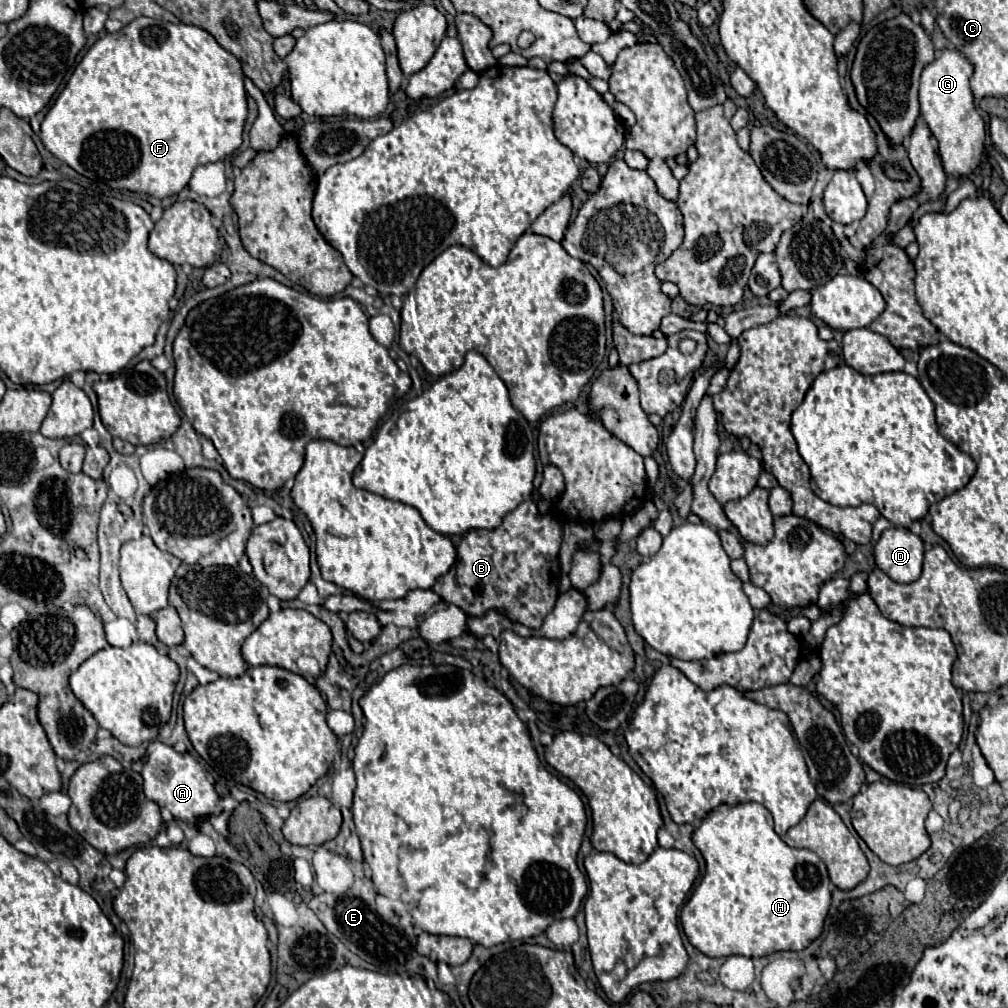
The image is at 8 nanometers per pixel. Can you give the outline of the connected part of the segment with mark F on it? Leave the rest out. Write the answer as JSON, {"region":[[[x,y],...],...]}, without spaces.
{"region":[[[136,18],[130,24],[126,24],[120,32],[106,34],[100,38],[82,58],[82,62],[76,66],[72,78],[68,80],[66,88],[60,92],[52,108],[48,110],[46,118],[42,120],[42,144],[46,150],[50,150],[58,160],[66,162],[70,168],[74,168],[78,174],[94,180],[94,182],[104,182],[110,188],[116,190],[132,190],[132,192],[142,192],[158,198],[174,196],[182,192],[196,166],[200,164],[210,164],[224,160],[228,154],[240,148],[242,144],[242,130],[244,130],[244,120],[246,120],[248,108],[246,108],[246,90],[244,90],[244,72],[242,64],[236,56],[228,54],[206,30],[190,24],[172,24],[164,20],[154,20],[154,18]]]}

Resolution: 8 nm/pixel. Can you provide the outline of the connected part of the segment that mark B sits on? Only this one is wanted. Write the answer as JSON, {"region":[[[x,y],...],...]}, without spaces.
{"region":[[[522,502],[496,530],[470,530],[464,534],[456,564],[436,580],[432,590],[470,616],[500,610],[510,620],[538,630],[558,598],[560,542],[562,526],[550,516],[538,518],[534,502]]]}

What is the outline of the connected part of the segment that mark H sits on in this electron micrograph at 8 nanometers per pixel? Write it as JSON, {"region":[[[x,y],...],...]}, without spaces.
{"region":[[[746,802],[746,804],[736,804],[736,806],[720,806],[720,808],[712,810],[702,820],[702,824],[696,828],[692,840],[706,860],[706,874],[704,874],[700,886],[692,892],[692,896],[684,904],[680,920],[682,920],[682,928],[684,928],[690,944],[694,948],[698,948],[702,954],[706,954],[710,958],[728,958],[732,954],[740,954],[740,956],[746,956],[746,958],[760,958],[760,956],[768,956],[772,952],[784,952],[784,950],[796,950],[798,952],[798,950],[808,948],[822,934],[824,918],[828,916],[828,908],[830,908],[830,878],[828,878],[826,866],[820,860],[820,856],[814,854],[812,850],[798,850],[798,848],[790,848],[788,844],[784,844],[782,838],[774,832],[770,812],[762,804]]]}

